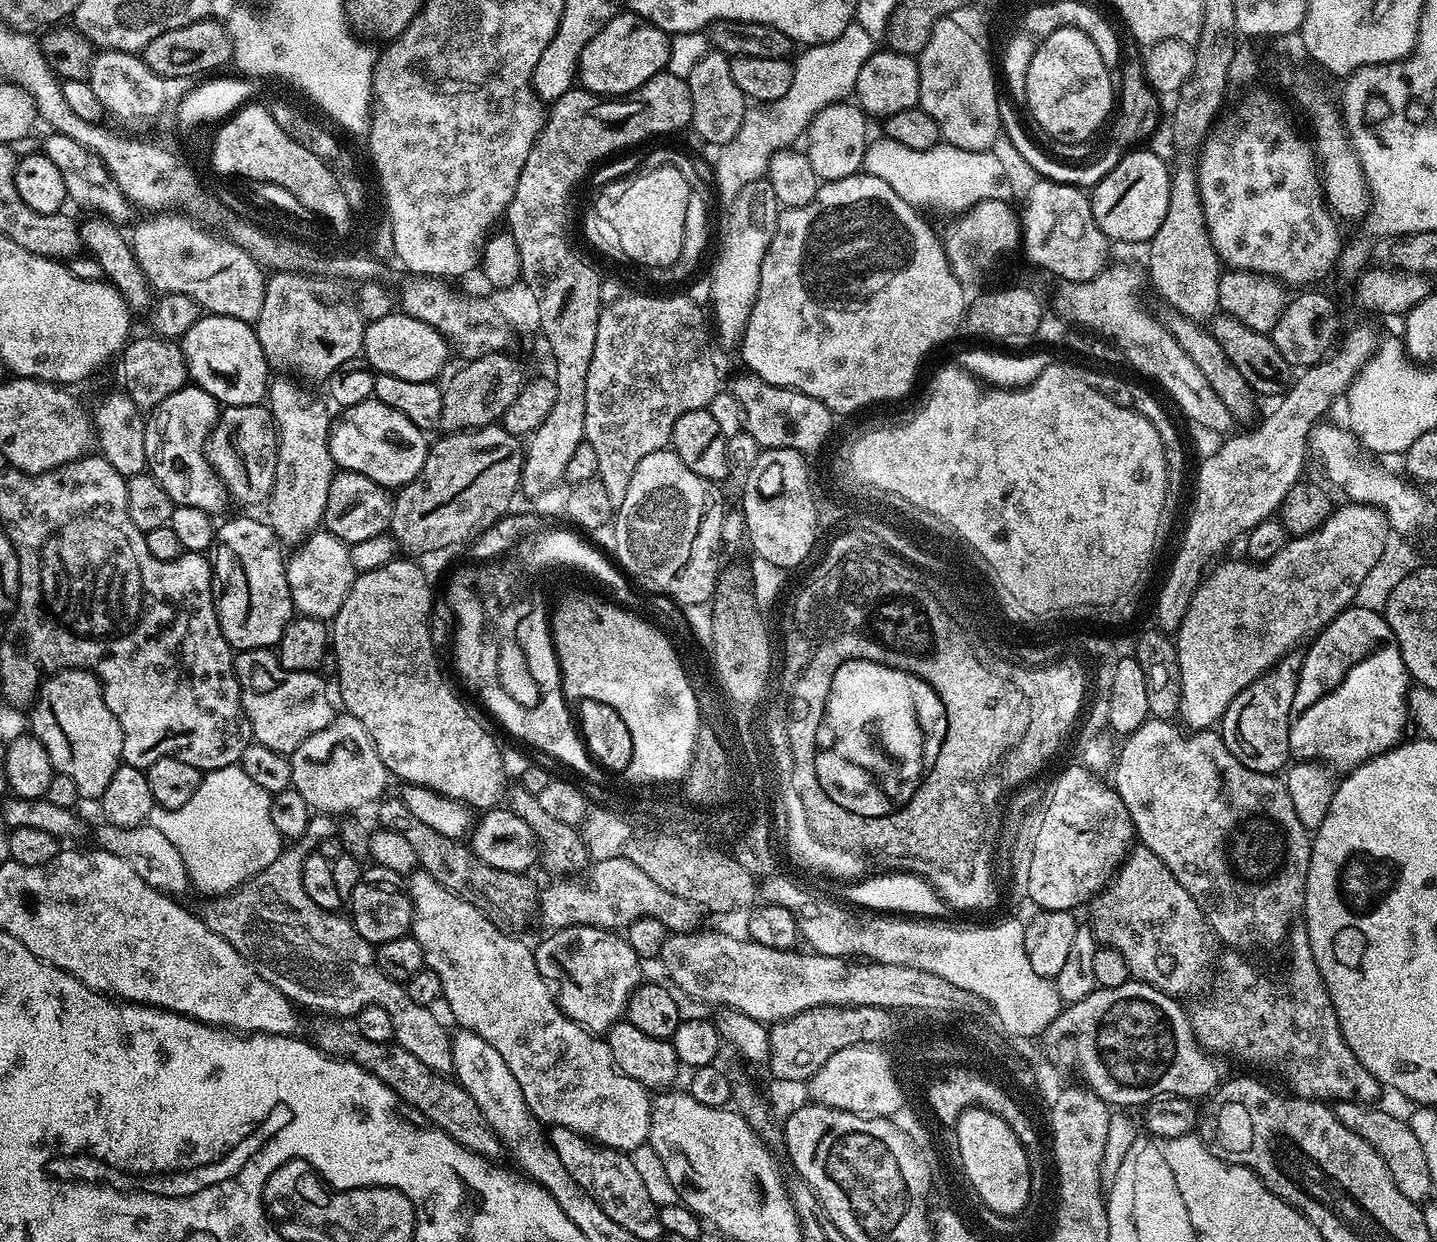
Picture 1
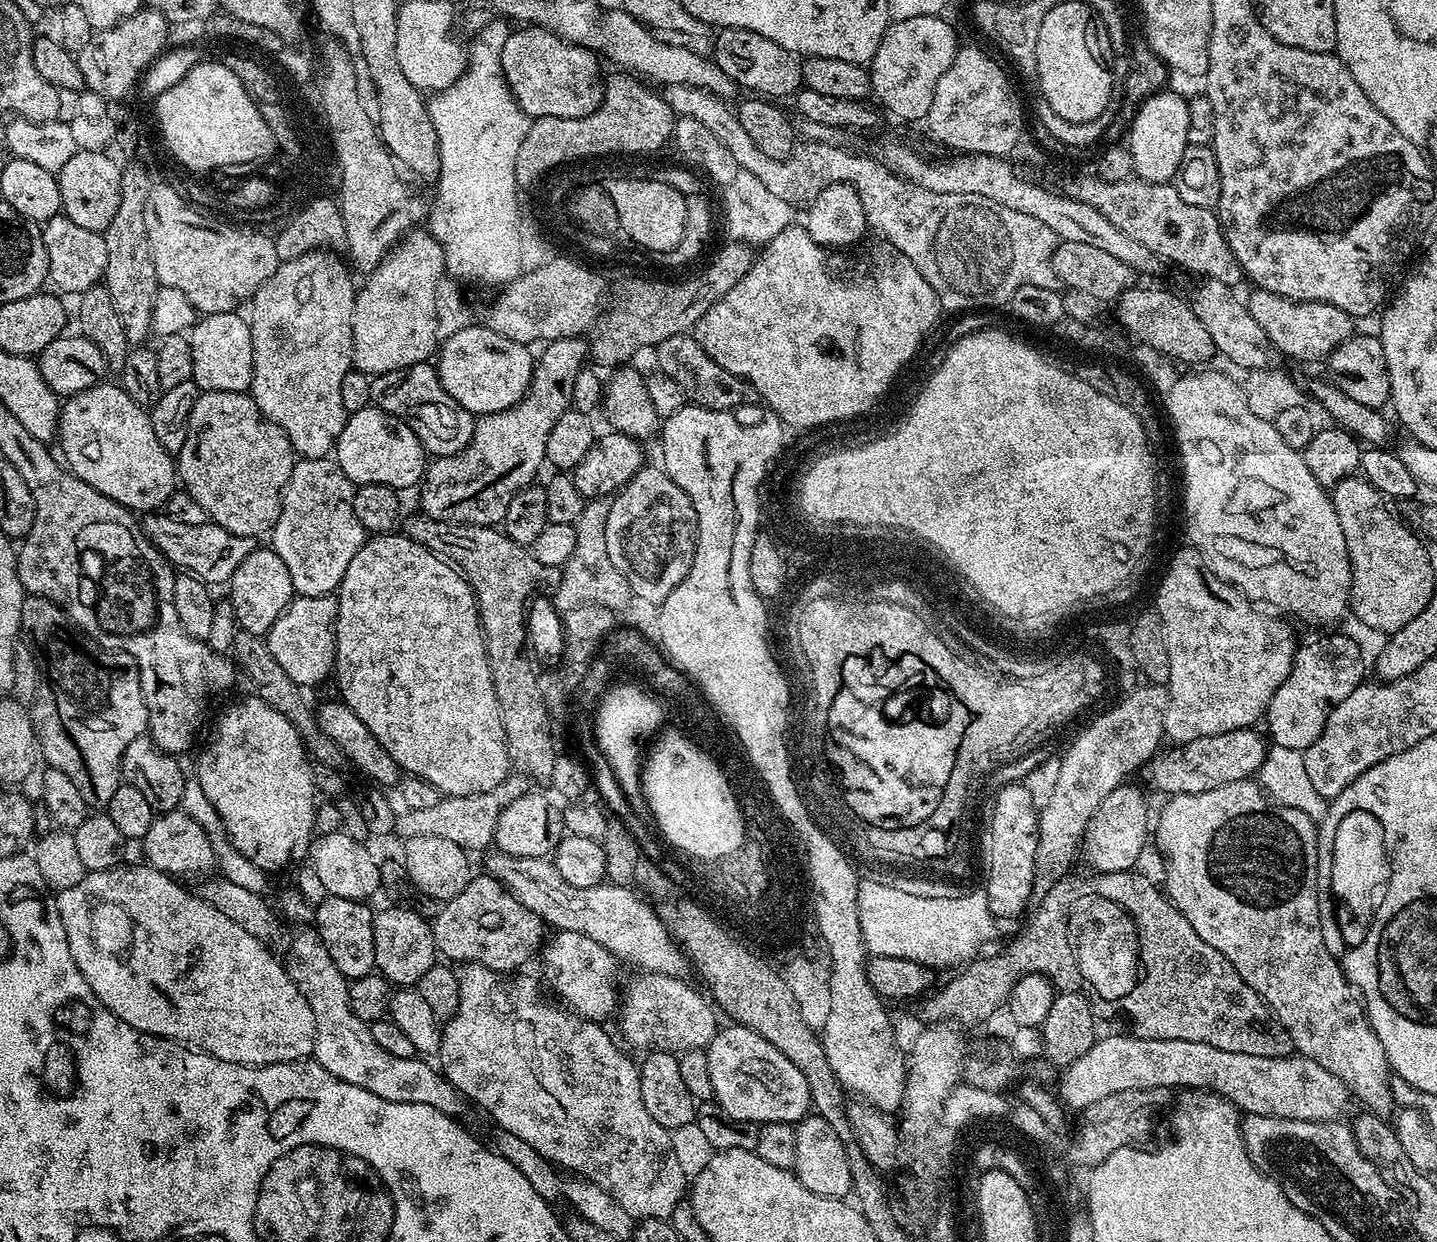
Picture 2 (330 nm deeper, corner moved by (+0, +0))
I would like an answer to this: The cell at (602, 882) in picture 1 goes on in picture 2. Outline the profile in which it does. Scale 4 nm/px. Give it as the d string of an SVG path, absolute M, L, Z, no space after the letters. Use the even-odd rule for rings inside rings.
M487 874L473 875L466 890L447 901L431 921L436 950L449 961L481 964L495 972L515 973L545 943L546 925L507 888Z

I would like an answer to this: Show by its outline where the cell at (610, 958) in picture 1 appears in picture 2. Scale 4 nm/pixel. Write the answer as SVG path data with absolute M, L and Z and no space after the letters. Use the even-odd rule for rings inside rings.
M650 971L636 975L640 976L622 988L622 999L618 1005L621 1034L643 1050L679 1054L691 1048L707 1049L718 1031L717 1013L709 997L703 991L695 992L687 984L689 981L679 976Z

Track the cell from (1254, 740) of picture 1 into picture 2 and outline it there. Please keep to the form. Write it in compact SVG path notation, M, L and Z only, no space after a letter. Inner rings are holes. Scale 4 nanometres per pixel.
M1255 727L1226 730L1226 734L1199 736L1183 741L1181 748L1161 751L1152 757L1142 769L1144 780L1160 792L1168 792L1169 797L1178 794L1202 794L1206 790L1218 790L1230 782L1238 782L1255 777L1266 755L1266 740L1256 733Z

